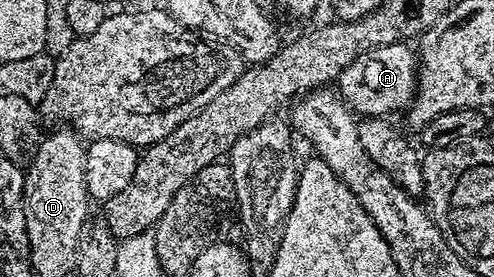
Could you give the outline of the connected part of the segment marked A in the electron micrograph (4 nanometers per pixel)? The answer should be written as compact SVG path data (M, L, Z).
M403 42L372 46L343 68L335 79L335 86L338 86L336 89L341 101L354 115L371 118L393 116L396 110L404 111L408 107L417 88L417 58L409 48Z

